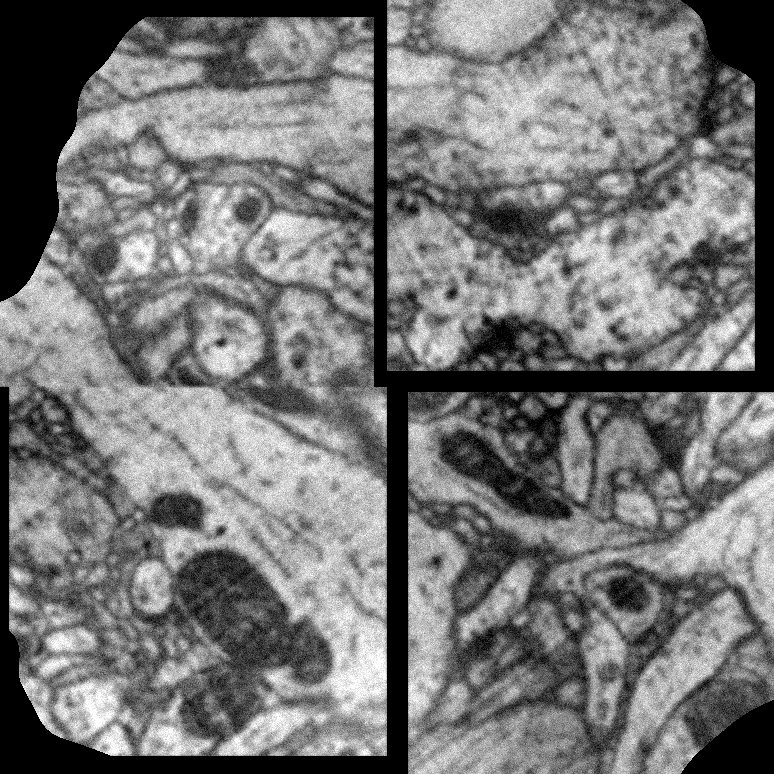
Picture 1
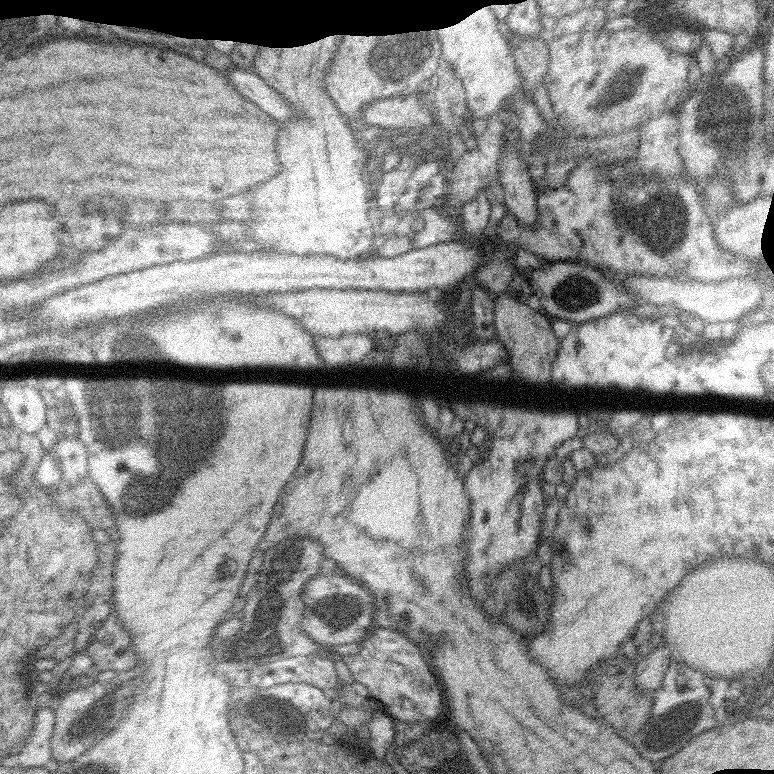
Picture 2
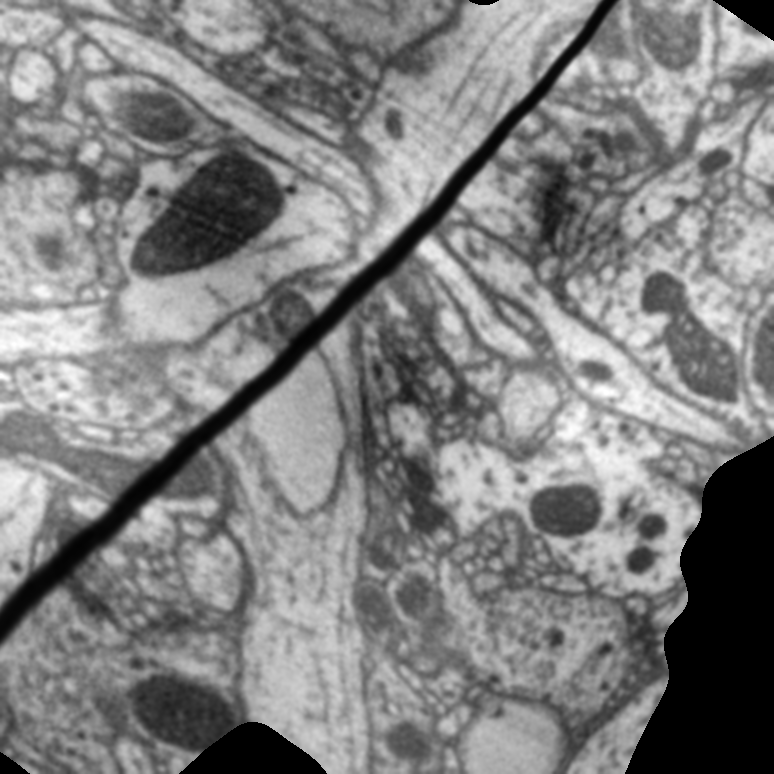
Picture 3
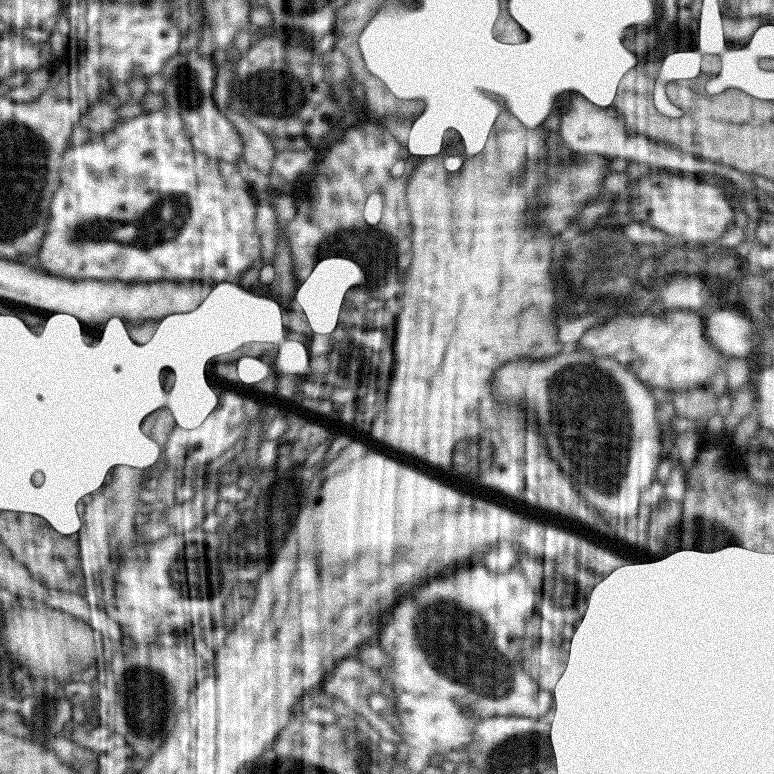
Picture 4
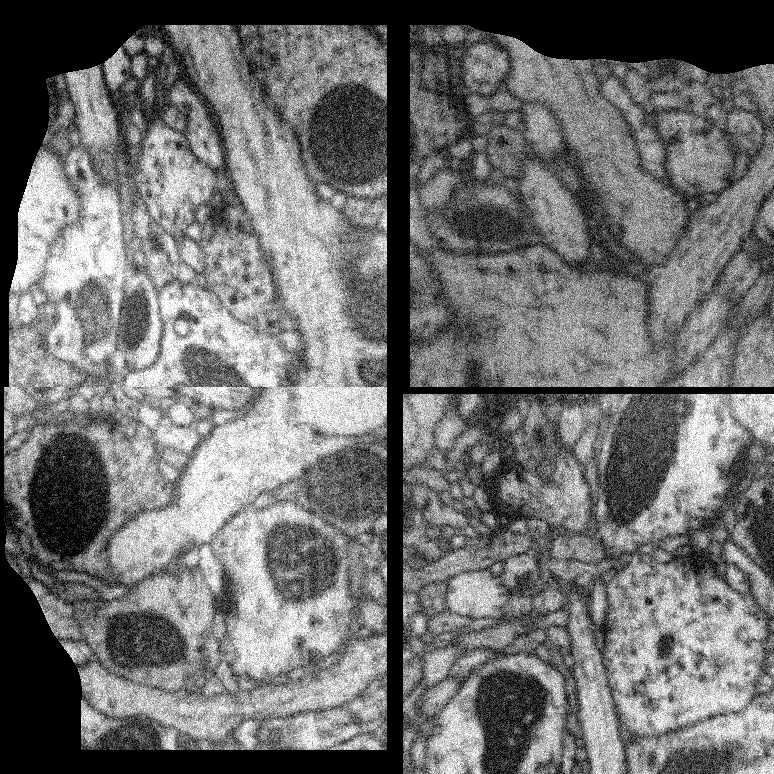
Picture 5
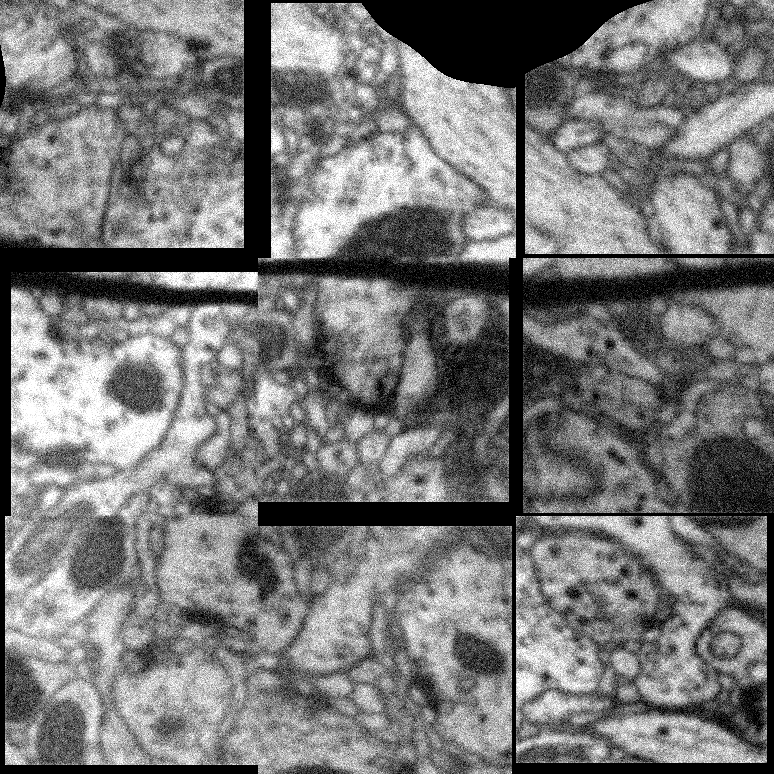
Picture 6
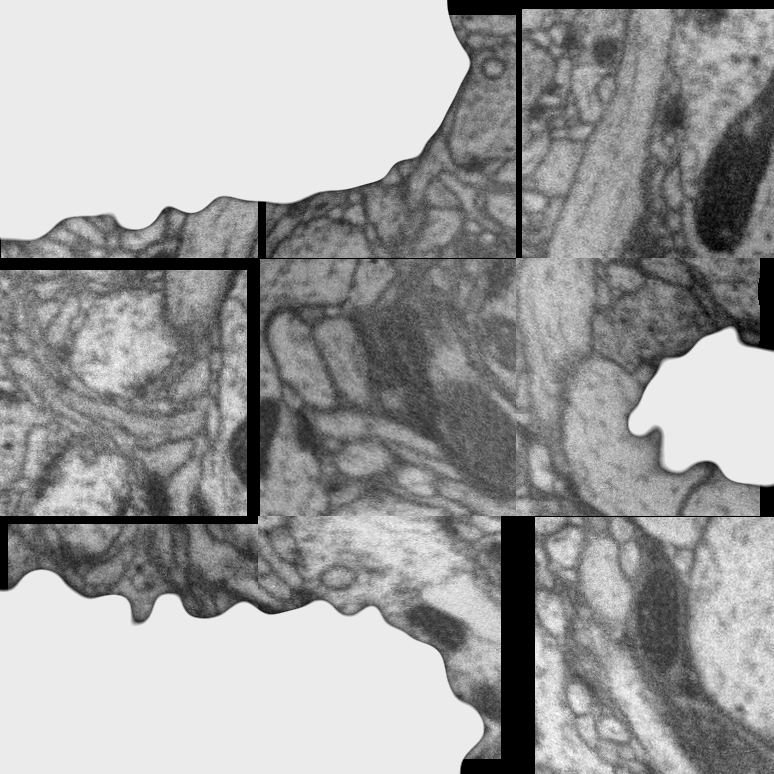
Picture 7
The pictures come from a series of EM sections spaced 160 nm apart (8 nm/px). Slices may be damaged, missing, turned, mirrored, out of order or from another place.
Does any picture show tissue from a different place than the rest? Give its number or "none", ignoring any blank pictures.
7

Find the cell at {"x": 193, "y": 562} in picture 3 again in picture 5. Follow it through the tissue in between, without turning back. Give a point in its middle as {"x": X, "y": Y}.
{"x": 185, "y": 438}

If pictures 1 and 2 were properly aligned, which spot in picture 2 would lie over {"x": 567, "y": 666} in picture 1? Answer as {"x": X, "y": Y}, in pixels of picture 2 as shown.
{"x": 332, "y": 182}

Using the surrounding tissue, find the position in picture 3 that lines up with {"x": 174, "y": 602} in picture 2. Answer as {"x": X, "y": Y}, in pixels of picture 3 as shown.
{"x": 98, "y": 379}

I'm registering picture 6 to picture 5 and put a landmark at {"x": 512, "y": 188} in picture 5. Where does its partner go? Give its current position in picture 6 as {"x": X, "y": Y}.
{"x": 665, "y": 348}

